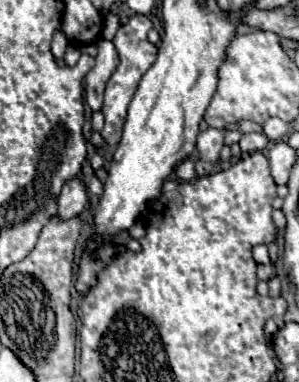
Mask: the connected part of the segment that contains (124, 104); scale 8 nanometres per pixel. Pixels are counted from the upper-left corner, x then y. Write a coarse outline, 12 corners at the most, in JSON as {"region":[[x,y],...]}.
{"region":[[132,16],[114,46],[120,64],[110,76],[102,136],[116,144],[128,104],[158,48],[146,34],[152,22]]}

